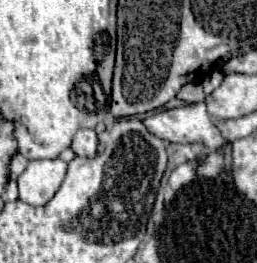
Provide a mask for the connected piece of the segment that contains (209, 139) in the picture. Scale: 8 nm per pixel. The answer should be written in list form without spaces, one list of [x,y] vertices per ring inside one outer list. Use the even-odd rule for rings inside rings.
[[[194,103],[178,109],[156,111],[152,117],[144,119],[148,131],[164,141],[172,143],[204,143],[210,149],[218,149],[224,145],[224,137],[220,135],[214,121],[206,111],[206,103]]]

